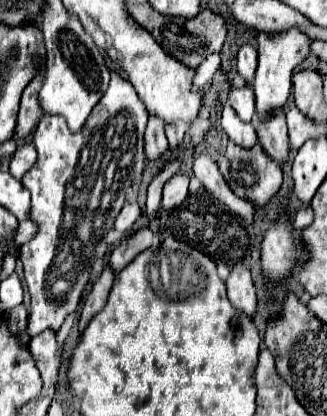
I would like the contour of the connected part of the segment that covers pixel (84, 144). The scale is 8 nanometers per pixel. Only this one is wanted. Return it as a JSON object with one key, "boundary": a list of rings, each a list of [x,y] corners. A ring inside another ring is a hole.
{"boundary":[[[111,72],[111,82],[99,104],[93,108],[81,132],[71,132],[65,124],[65,118],[45,114],[35,128],[33,144],[37,146],[39,160],[23,176],[23,186],[31,192],[31,220],[39,224],[37,236],[23,244],[19,258],[25,270],[25,282],[31,294],[31,310],[27,318],[27,332],[31,336],[39,334],[45,328],[59,330],[63,320],[77,308],[81,300],[83,286],[89,280],[89,272],[95,260],[103,258],[107,252],[105,236],[113,228],[115,218],[119,216],[125,196],[133,186],[135,174],[141,174],[145,168],[145,144],[143,134],[147,128],[149,114],[139,100],[133,84],[121,78],[117,72]],[[103,148],[113,148],[111,158],[103,158]]]}

